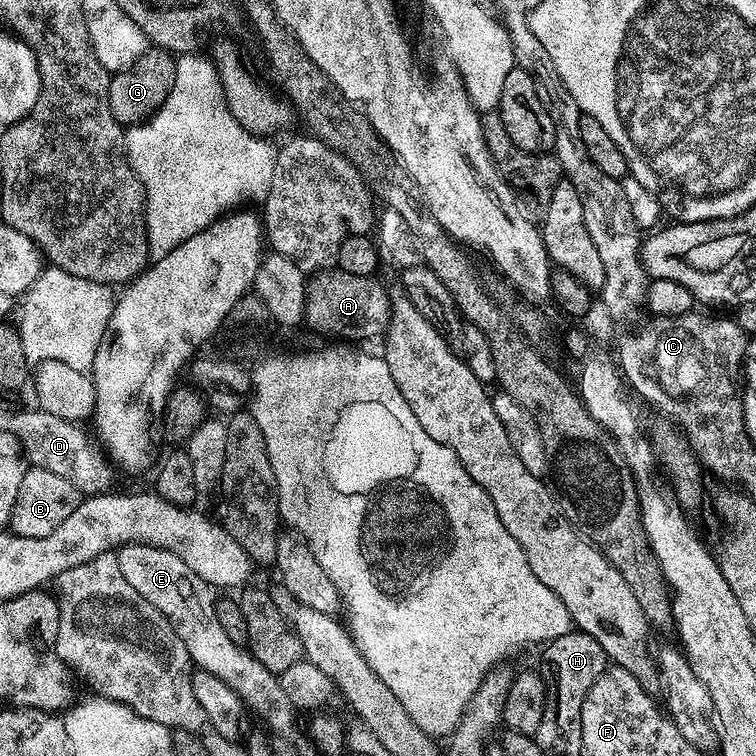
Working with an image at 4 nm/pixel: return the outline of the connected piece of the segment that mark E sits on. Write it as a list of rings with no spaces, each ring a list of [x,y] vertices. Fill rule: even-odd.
[[[137,542],[124,544],[116,552],[116,557],[118,566],[122,566],[122,574],[126,578],[126,582],[130,582],[130,586],[134,586],[134,590],[138,590],[138,594],[142,594],[142,598],[146,598],[146,602],[150,602],[150,606],[154,606],[154,610],[158,610],[168,619],[170,626],[178,634],[178,638],[182,638],[182,646],[186,646],[188,657],[192,659],[193,665],[199,671],[209,672],[222,678],[222,682],[226,682],[226,686],[232,688],[247,707],[249,704],[258,715],[268,716],[268,720],[272,724],[280,724],[294,715],[292,704],[286,698],[286,694],[282,694],[282,686],[277,673],[266,670],[266,666],[262,666],[262,662],[255,660],[251,652],[230,642],[226,630],[222,630],[222,622],[218,622],[216,617],[216,604],[214,599],[212,600],[213,589],[202,578],[198,578],[198,574],[194,574],[190,570],[190,566],[186,566],[186,562],[182,562],[182,558],[161,548],[155,548],[152,544]]]

